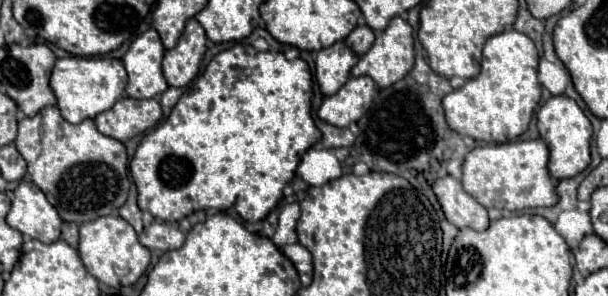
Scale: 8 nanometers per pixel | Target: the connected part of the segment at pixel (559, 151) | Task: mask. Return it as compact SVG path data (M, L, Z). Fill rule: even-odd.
M560 94L560 96L552 96L550 100L546 100L542 104L542 108L538 110L538 130L540 130L540 138L550 148L548 168L556 180L572 178L588 168L592 124L588 120L588 116L584 114L584 110L572 98Z

